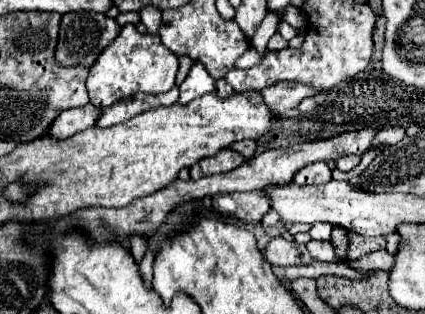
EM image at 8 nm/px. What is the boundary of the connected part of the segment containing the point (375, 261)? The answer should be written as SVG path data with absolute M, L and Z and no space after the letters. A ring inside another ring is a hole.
M377 250L377 252L371 252L369 256L363 256L359 260L349 262L351 268L361 270L361 272L365 272L365 270L385 270L385 272L391 272L393 264L395 264L395 258L387 250Z

